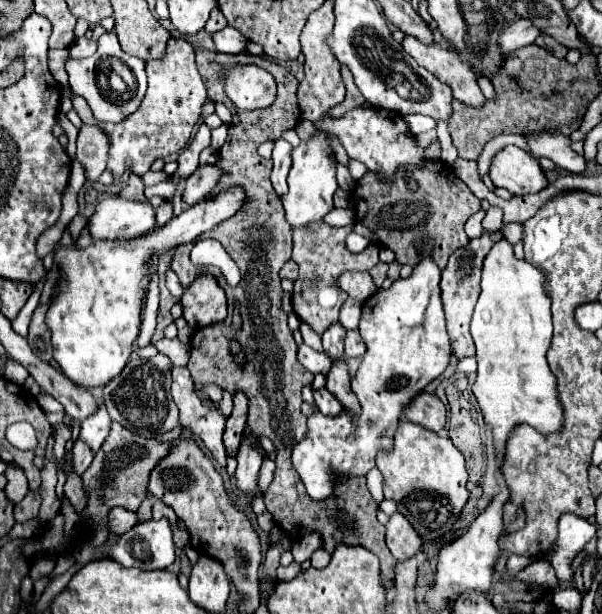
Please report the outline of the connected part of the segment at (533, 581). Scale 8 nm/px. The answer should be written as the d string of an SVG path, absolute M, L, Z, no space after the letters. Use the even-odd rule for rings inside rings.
M547 559L533 561L525 569L521 569L515 575L515 579L521 581L521 583L527 583L527 585L547 585L547 587L549 587L549 583L557 583L555 569Z

